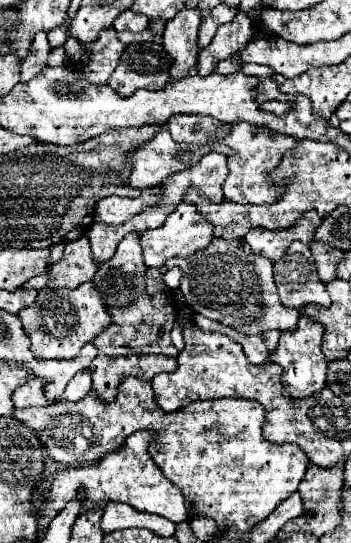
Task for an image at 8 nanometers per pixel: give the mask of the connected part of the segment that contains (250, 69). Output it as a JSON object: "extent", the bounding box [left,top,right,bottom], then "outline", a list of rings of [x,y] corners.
{"extent":[240,63,286,83],"outline":[[[242,63],[242,69],[240,71],[246,73],[246,75],[252,75],[252,77],[258,77],[258,79],[262,79],[262,77],[264,79],[272,79],[276,83],[284,83],[286,81],[276,71],[272,71],[270,67],[262,67],[262,65],[254,65],[254,63]]]}

